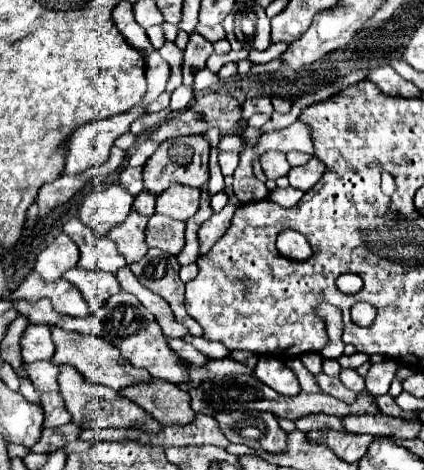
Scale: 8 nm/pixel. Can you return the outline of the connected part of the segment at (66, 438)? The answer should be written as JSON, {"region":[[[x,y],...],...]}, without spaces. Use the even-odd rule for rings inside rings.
{"region":[[[65,424],[65,426],[59,426],[59,428],[43,428],[43,434],[41,434],[41,440],[31,448],[31,452],[45,452],[45,454],[51,454],[59,448],[63,448],[67,442],[73,442],[77,440],[81,434],[81,428],[77,424]]]}

